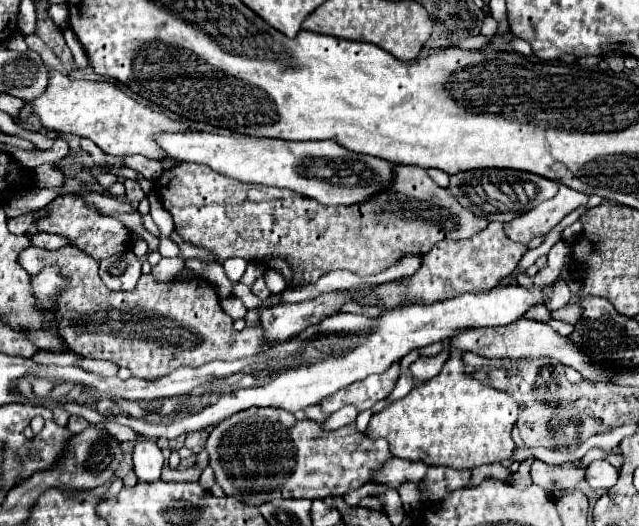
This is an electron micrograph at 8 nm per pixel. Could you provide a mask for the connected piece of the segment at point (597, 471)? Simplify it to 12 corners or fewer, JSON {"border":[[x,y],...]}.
{"border":[[607,460],[587,466],[591,488],[613,488],[617,468]]}

